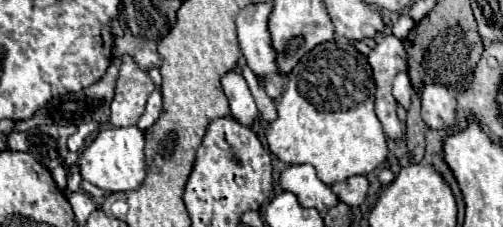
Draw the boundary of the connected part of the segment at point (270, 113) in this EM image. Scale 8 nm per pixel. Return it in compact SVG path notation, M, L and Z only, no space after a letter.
M247 64L241 68L241 72L243 72L243 78L245 78L247 84L249 84L251 94L255 96L255 104L257 104L257 108L259 108L259 112L261 112L261 118L263 118L265 122L273 122L273 120L277 118L277 110L275 110L273 100L271 100L271 98L265 94L265 90L259 86L257 76L251 74L251 68L249 68Z

